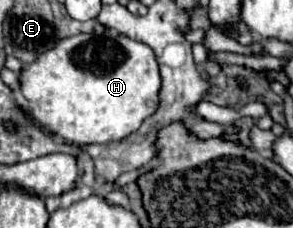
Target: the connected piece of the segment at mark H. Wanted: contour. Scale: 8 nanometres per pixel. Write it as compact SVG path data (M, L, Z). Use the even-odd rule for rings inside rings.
M78 34L74 38L64 38L48 50L40 54L30 66L26 66L20 74L22 94L28 100L28 114L36 124L40 124L46 132L56 132L64 142L74 146L86 144L106 144L114 140L122 140L136 132L140 124L152 116L160 104L160 70L158 60L150 46L132 40L122 34Z

